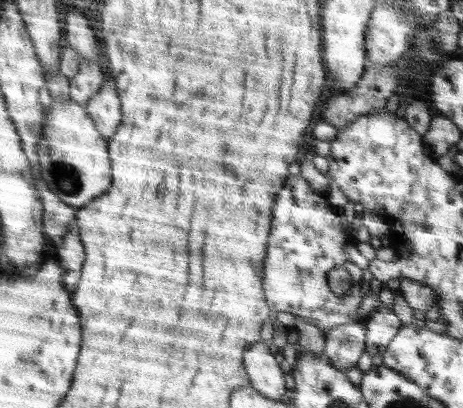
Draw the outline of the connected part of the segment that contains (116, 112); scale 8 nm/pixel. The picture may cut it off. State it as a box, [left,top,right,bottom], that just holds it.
[85,79,122,139]

